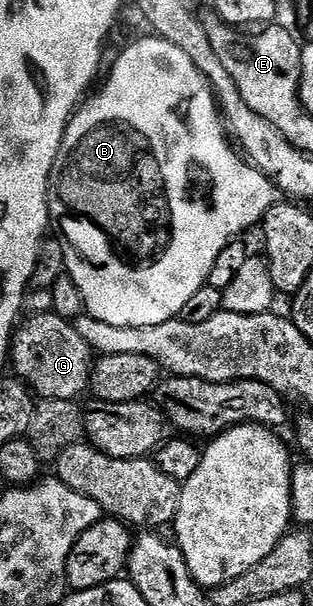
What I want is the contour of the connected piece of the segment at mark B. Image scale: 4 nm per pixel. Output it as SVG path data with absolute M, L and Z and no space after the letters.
M150 38L139 39L136 43L129 44L127 49L120 53L107 84L99 92L96 90L71 116L61 141L61 149L51 170L51 181L47 192L47 207L51 210L54 226L59 226L59 231L67 242L62 262L65 264L66 274L75 283L83 298L86 314L97 321L106 321L109 325L122 327L161 325L170 319L180 318L185 304L193 298L193 293L207 286L213 261L217 261L221 249L225 249L227 243L239 237L235 235L241 234L250 223L258 224L266 211L283 199L283 194L275 183L237 154L225 130L225 120L217 106L215 93L211 90L206 76L189 59L188 54L165 39Z

